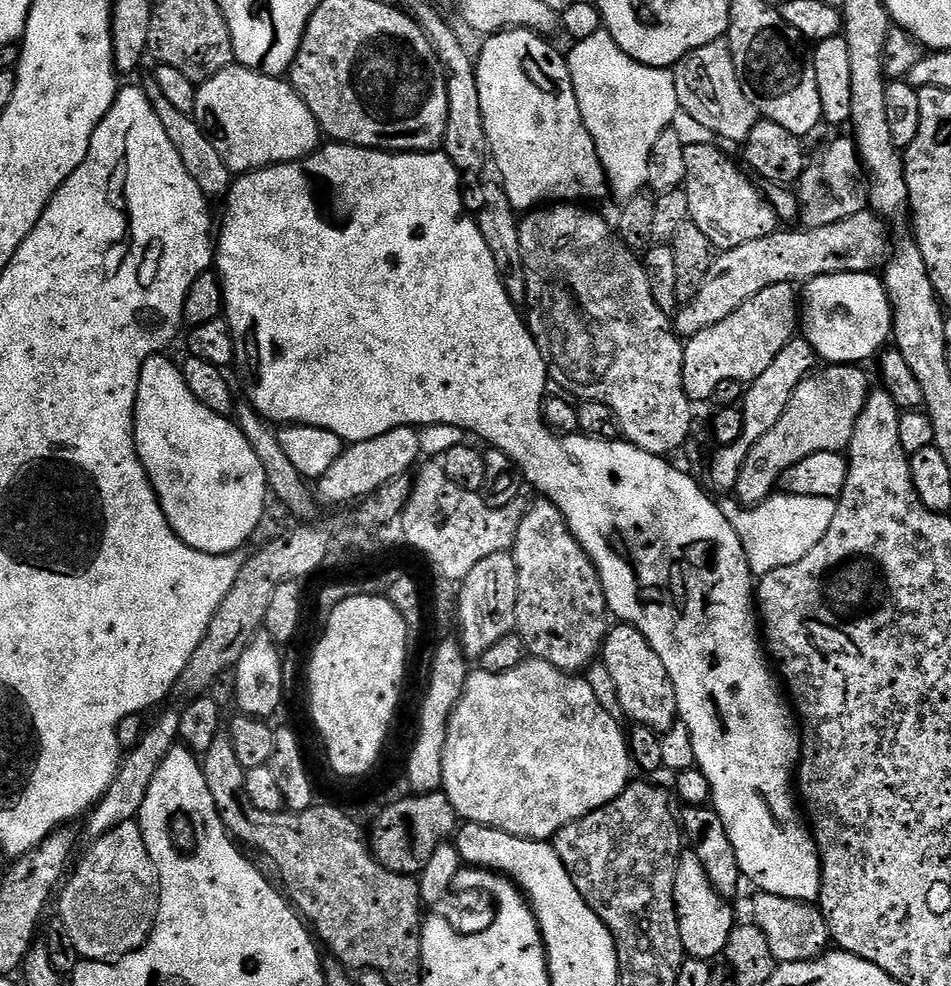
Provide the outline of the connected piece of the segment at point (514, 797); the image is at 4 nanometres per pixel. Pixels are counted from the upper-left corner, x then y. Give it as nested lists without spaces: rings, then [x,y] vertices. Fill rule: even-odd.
[[[528,658],[523,664],[514,666],[514,670],[506,670],[502,674],[490,674],[483,670],[473,671],[468,677],[458,706],[452,712],[452,717],[448,719],[446,750],[442,758],[442,778],[444,779],[442,791],[450,798],[457,817],[464,822],[485,824],[511,836],[520,836],[523,840],[551,841],[556,832],[565,828],[570,822],[618,798],[618,794],[622,794],[622,790],[626,790],[633,779],[632,772],[634,773],[632,754],[628,750],[628,738],[622,724],[610,718],[610,715],[602,708],[583,675],[563,672],[550,666],[550,662],[545,660]]]

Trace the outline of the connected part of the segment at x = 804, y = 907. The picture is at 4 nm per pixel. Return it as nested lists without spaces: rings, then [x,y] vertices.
[[[757,891],[752,900],[754,923],[766,934],[766,942],[770,945],[770,953],[777,965],[790,962],[806,962],[817,960],[830,948],[828,921],[815,903],[794,898],[782,898],[778,894]]]

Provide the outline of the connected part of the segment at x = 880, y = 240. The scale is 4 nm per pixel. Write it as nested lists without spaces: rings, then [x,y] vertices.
[[[865,210],[830,226],[808,228],[804,232],[777,230],[768,237],[721,251],[712,261],[702,290],[675,313],[677,336],[691,338],[702,334],[702,330],[722,322],[722,318],[730,318],[730,314],[734,314],[738,306],[750,302],[754,294],[762,294],[762,290],[775,284],[800,286],[819,276],[839,272],[875,273],[890,256],[888,232],[883,223],[885,221],[875,211]]]

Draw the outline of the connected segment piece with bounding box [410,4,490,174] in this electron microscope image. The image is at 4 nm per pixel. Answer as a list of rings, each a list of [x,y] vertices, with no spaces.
[[[416,4],[410,8],[410,15],[428,35],[428,41],[434,46],[440,65],[444,68],[445,78],[448,80],[448,121],[442,150],[448,155],[450,162],[454,162],[457,172],[461,174],[480,172],[484,167],[489,167],[490,153],[482,122],[482,104],[478,102],[473,53],[470,54],[464,49],[464,44],[456,37],[455,30],[430,5]]]

